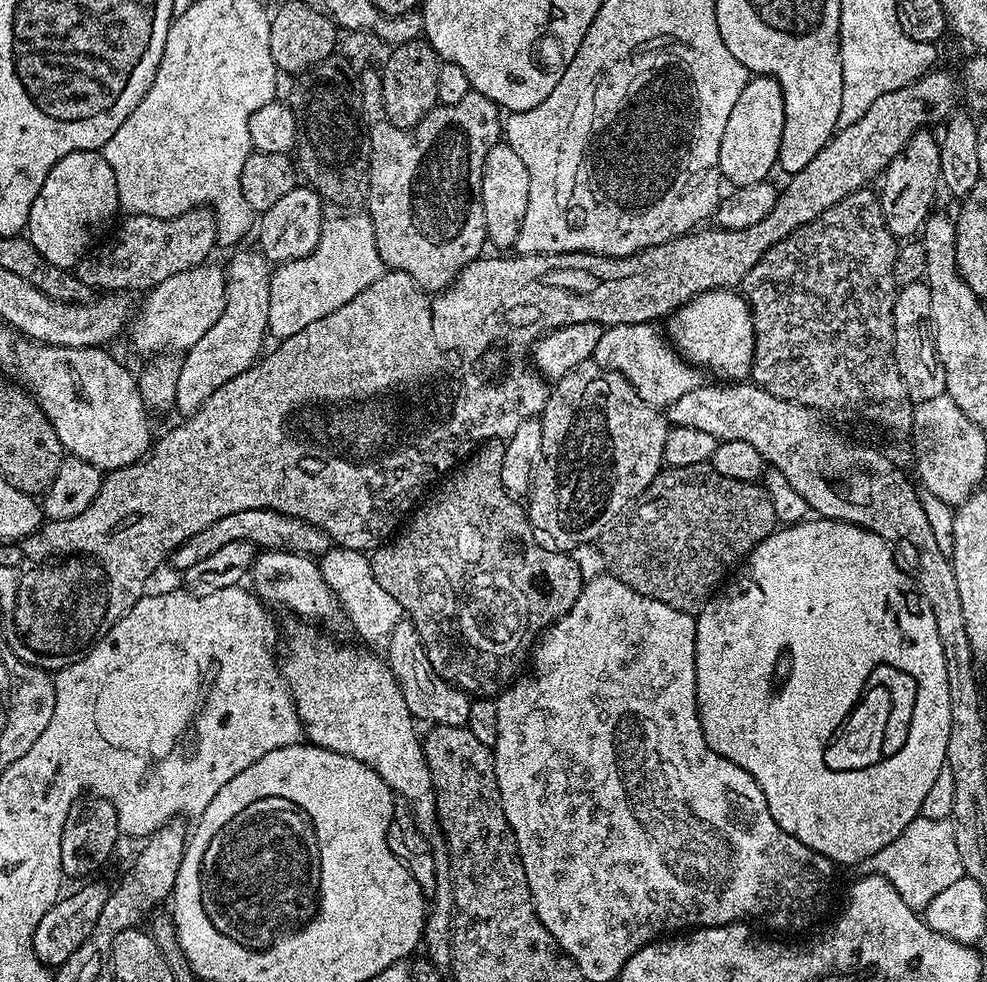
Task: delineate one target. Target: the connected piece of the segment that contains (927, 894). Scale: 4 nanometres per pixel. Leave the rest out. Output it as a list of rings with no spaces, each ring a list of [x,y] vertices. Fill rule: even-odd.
[[[919,815],[910,822],[906,830],[902,830],[898,838],[894,838],[892,844],[882,846],[882,850],[863,860],[863,871],[874,876],[885,876],[890,886],[898,890],[906,906],[922,910],[930,902],[934,902],[934,898],[942,894],[942,890],[965,875],[962,859],[958,854],[956,829],[951,819],[931,820]]]

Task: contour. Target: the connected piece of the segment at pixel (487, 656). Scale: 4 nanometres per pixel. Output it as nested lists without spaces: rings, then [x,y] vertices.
[[[497,439],[479,445],[435,489],[436,496],[429,495],[411,513],[403,531],[381,544],[370,556],[378,585],[398,600],[407,619],[417,628],[437,674],[480,698],[499,697],[517,679],[516,671],[525,667],[520,648],[532,644],[532,626],[528,628],[532,618],[538,618],[538,624],[546,618],[560,620],[578,602],[578,594],[586,583],[586,576],[580,573],[567,551],[552,546],[543,548],[536,541],[538,533],[528,519],[525,505],[517,502],[503,485],[504,446],[505,441]]]

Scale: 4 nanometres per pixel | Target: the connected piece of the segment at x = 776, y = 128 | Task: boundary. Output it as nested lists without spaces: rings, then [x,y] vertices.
[[[756,74],[748,81],[748,85],[738,94],[738,102],[734,102],[734,110],[730,110],[730,118],[726,122],[726,130],[722,135],[721,149],[718,152],[720,162],[720,174],[725,181],[732,186],[741,188],[757,184],[771,177],[773,168],[777,167],[780,158],[780,143],[782,142],[782,130],[784,129],[784,92],[779,82],[772,77]]]

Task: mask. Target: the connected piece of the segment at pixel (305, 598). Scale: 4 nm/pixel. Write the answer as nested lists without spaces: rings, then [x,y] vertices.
[[[283,550],[261,551],[252,561],[251,580],[251,591],[259,596],[265,605],[277,604],[278,607],[293,612],[296,618],[317,622],[316,620],[328,620],[336,610],[338,612],[336,595],[320,572],[319,563],[307,554]]]

